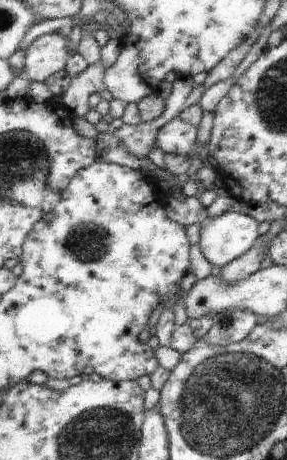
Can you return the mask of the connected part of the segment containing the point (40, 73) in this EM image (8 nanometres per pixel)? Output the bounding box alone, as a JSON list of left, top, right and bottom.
[24,34,71,81]

